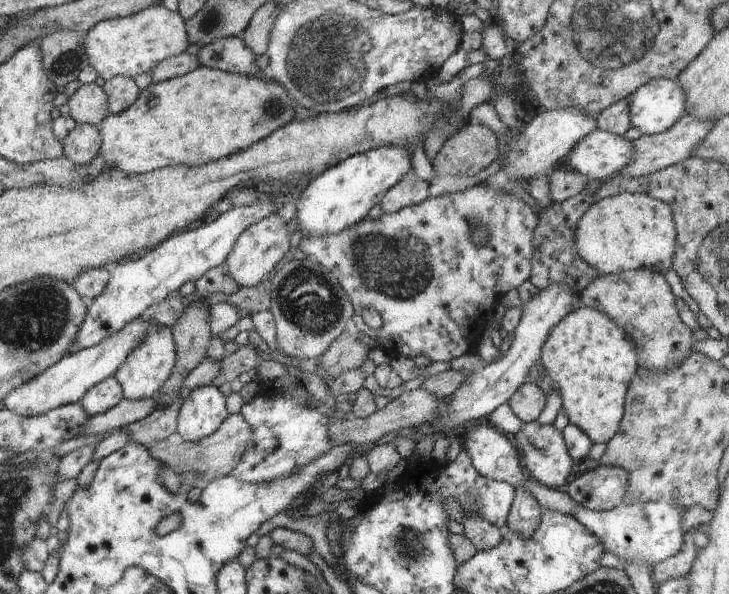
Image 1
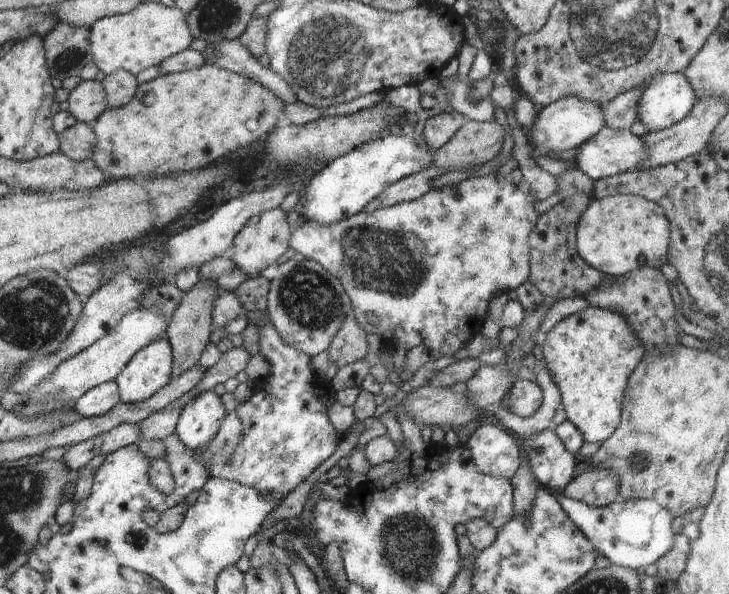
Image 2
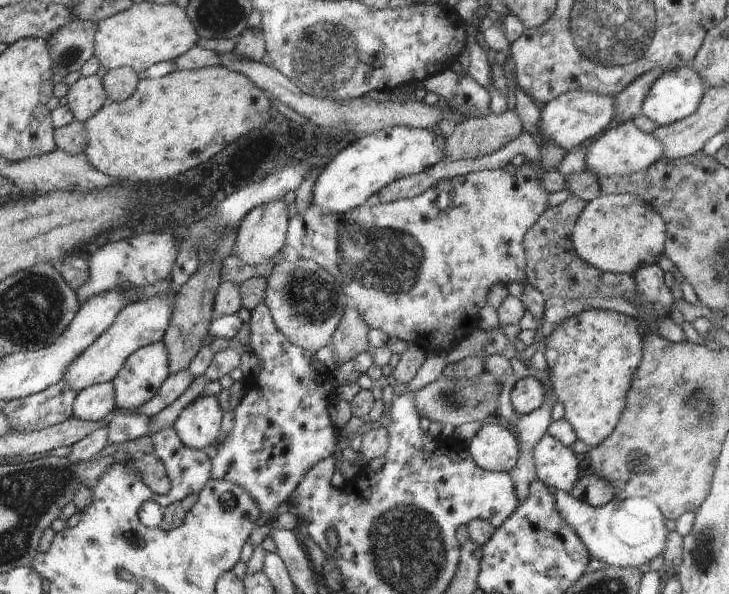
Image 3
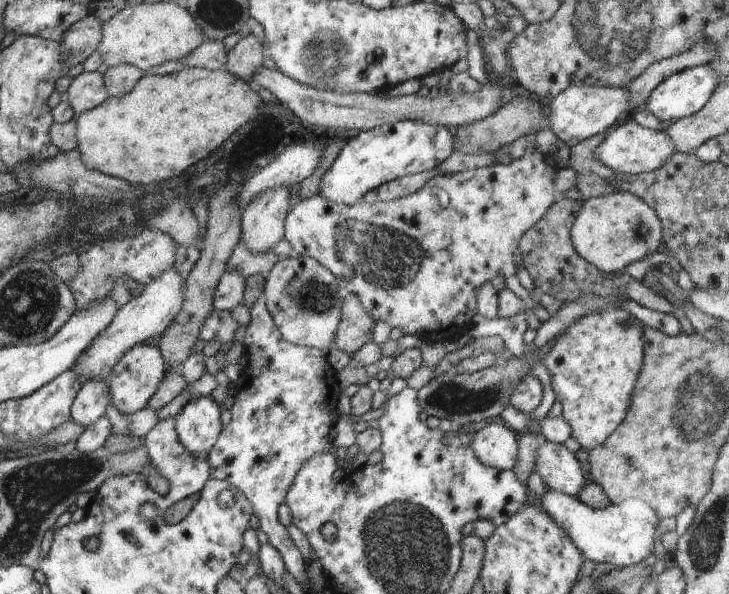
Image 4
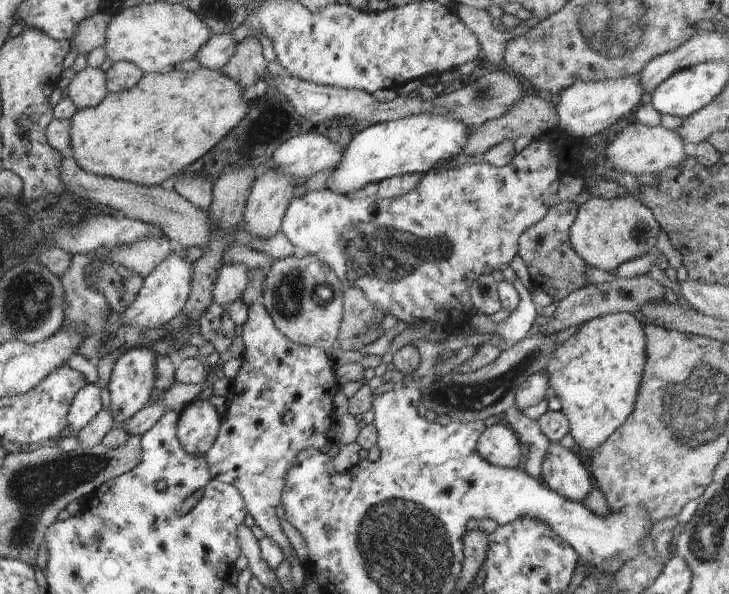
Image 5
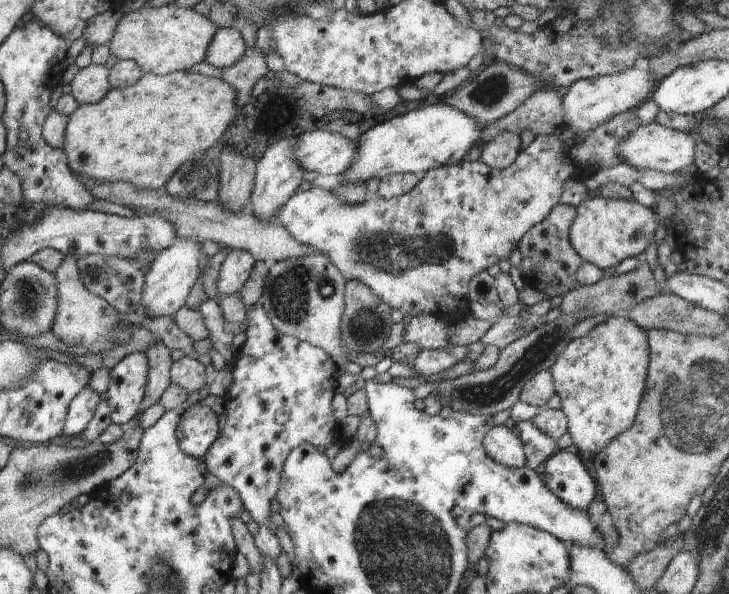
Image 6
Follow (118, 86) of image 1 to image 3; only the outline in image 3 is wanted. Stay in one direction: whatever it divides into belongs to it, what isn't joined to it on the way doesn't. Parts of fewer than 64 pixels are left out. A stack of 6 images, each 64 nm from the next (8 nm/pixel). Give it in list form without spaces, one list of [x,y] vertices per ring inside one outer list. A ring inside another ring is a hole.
[[[131,68],[109,70],[101,78],[101,86],[105,90],[107,102],[125,102],[129,96],[133,96],[137,84],[139,84],[137,72]]]

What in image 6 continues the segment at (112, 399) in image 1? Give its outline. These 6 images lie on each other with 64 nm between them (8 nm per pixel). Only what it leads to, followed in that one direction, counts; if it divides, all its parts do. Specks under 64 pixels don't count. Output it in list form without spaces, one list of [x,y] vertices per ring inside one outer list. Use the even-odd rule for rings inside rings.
[[[89,386],[83,388],[69,402],[67,416],[65,416],[65,426],[63,426],[63,434],[79,438],[79,434],[85,430],[85,426],[93,420],[93,414],[97,410],[99,400],[101,400],[101,396],[97,392],[93,392]]]

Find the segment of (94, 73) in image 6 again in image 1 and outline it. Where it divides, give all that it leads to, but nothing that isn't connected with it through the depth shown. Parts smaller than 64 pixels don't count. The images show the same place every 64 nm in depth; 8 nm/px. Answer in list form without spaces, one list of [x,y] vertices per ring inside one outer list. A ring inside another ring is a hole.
[[[81,84],[67,102],[69,118],[75,124],[89,124],[99,128],[99,122],[109,116],[107,98],[97,84]]]

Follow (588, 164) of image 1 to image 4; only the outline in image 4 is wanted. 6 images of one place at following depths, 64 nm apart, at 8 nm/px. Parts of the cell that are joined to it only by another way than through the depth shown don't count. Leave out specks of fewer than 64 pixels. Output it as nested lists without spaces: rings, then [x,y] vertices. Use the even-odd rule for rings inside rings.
[[[623,122],[621,126],[613,128],[603,140],[601,144],[595,148],[593,158],[603,164],[605,168],[623,174],[623,176],[637,176],[637,174],[645,174],[651,170],[657,170],[659,166],[663,166],[665,160],[669,160],[675,154],[675,146],[671,142],[671,138],[661,130],[647,130],[639,124],[631,122]]]

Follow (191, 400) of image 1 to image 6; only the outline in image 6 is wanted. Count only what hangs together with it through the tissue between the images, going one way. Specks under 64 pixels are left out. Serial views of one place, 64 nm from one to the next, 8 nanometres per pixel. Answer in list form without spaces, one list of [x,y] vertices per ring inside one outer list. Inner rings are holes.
[[[195,404],[179,416],[177,444],[191,458],[201,458],[219,434],[221,430],[217,428],[217,416],[207,406]]]

